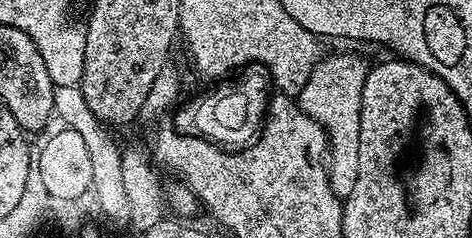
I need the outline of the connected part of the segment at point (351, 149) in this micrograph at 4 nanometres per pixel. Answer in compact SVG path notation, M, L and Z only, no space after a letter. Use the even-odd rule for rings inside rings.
M327 53L296 97L302 110L326 130L330 140L328 165L332 192L343 200L356 188L356 176L360 172L360 110L367 71L368 63L358 54Z

